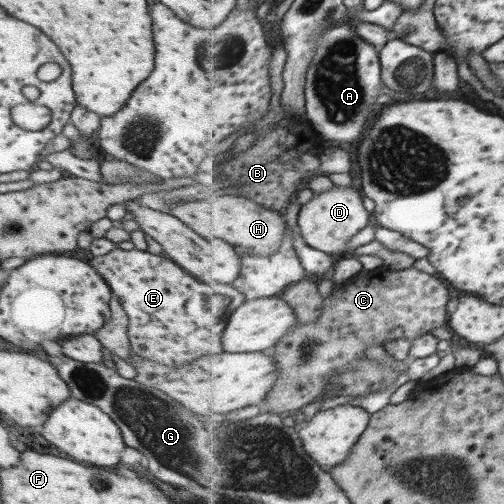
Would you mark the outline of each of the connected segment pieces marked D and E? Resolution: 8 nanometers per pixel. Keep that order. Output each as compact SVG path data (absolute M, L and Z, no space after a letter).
M335 184L322 193L313 194L312 199L300 207L298 216L301 234L306 243L337 258L350 255L349 250L345 251L347 250L347 242L359 230L369 226L369 222L371 222L371 214L365 210L361 194L354 187Z
M114 248L113 250L101 256L89 256L86 263L105 281L105 284L111 289L112 297L120 302L122 309L127 315L126 335L130 344L130 350L136 355L142 356L144 359L152 360L159 364L173 364L173 362L187 362L185 358L185 340L181 340L177 334L179 326L183 330L183 316L185 316L185 302L189 296L193 294L225 294L231 296L233 302L229 304L229 314L239 308L245 302L245 296L241 292L237 292L233 286L229 284L205 284L193 277L180 266L165 256L153 255L147 251L132 249L122 250Z

